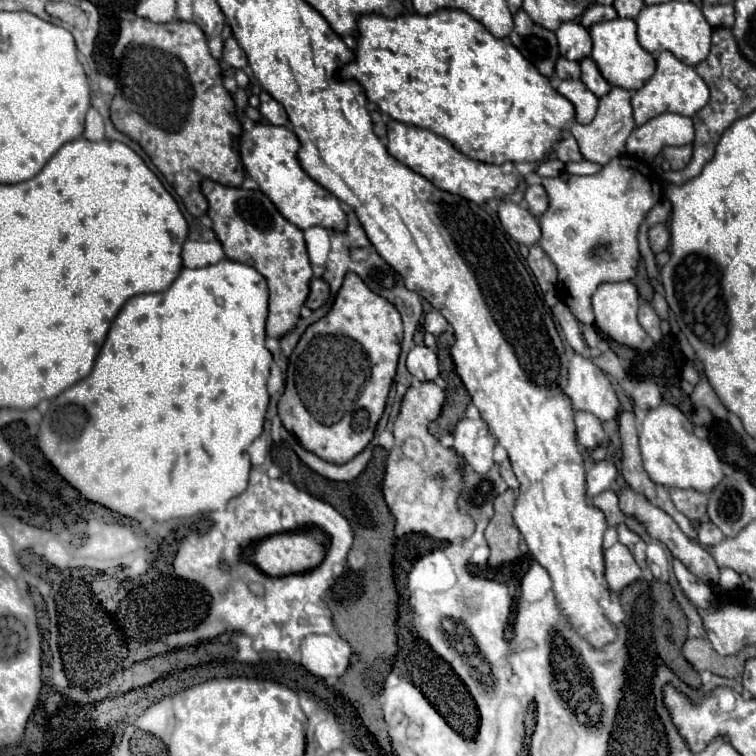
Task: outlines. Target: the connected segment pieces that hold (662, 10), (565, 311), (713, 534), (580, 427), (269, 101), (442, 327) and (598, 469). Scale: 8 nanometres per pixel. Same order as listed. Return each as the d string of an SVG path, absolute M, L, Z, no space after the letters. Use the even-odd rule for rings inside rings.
M670 1L670 3L660 3L660 5L646 5L638 17L638 43L648 51L648 53L660 53L660 51L670 51L680 59L682 63L694 67L696 63L704 61L708 51L710 51L710 35L712 27L704 19L702 11L698 5L692 1Z
M558 303L554 309L554 315L558 317L560 325L562 325L562 331L566 335L566 341L570 343L570 347L576 351L576 353L582 353L582 355L588 355L588 349L586 349L586 343L582 339L582 331L580 331L580 325L578 325L578 319L570 313L570 309L564 305L564 303Z
M704 521L704 523L700 523L700 527L698 527L698 541L700 541L700 545L704 545L704 547L712 547L712 545L720 543L722 539L724 539L722 531L720 531L712 521Z
M576 411L576 437L586 449L594 449L604 439L602 423L588 411Z
M266 91L260 93L260 113L262 119L272 125L288 125L288 115L284 107L278 101L274 101Z
M432 309L426 317L424 317L424 329L428 331L428 333L432 333L432 335L440 335L440 333L444 333L446 329L450 327L450 323L444 319L444 315L442 313L438 313L436 309Z
M604 459L604 461L594 463L594 465L588 469L588 475L586 475L588 497L596 497L596 495L600 495L602 491L610 489L612 483L616 481L616 477L618 477L618 469L616 469L614 461Z

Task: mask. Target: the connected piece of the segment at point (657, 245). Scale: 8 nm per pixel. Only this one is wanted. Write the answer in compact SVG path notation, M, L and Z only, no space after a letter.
M654 225L648 229L648 241L650 241L650 247L654 253L660 253L660 251L666 251L668 249L668 241L670 241L670 231L666 225Z

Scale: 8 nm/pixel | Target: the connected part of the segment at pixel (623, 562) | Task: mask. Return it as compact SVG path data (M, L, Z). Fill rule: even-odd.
M616 543L610 549L606 549L604 559L606 559L606 581L608 581L610 591L616 595L626 585L642 577L642 569L634 561L630 549L624 547L622 543Z

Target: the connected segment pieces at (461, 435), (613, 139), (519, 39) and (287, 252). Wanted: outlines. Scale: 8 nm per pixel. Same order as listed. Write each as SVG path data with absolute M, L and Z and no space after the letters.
M462 419L454 429L454 449L478 473L492 469L494 445L496 439L482 419Z
M612 87L604 97L600 97L600 107L598 107L596 117L586 125L572 123L570 133L576 137L584 159L604 165L604 163L608 163L608 159L614 159L616 155L622 155L626 151L626 139L634 127L636 125L634 125L634 117L632 117L630 91L626 91L622 87Z
M518 9L514 15L514 31L510 33L510 41L528 61L536 65L542 75L552 77L558 59L556 35L536 25L524 9Z
M204 179L202 193L210 203L208 217L214 223L214 231L228 259L252 265L266 277L270 287L270 313L266 321L266 333L268 337L276 339L284 337L300 319L300 307L310 293L310 279L314 275L302 231L286 221L262 191L226 187Z

